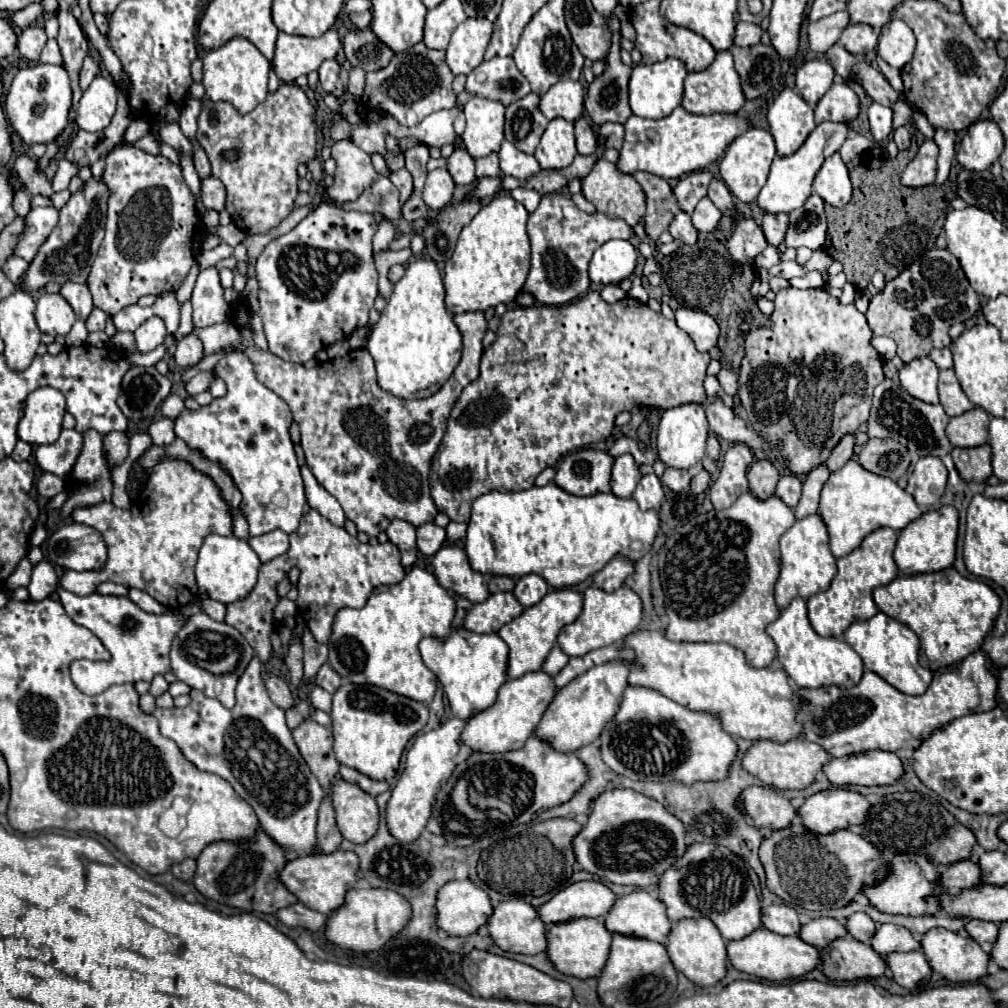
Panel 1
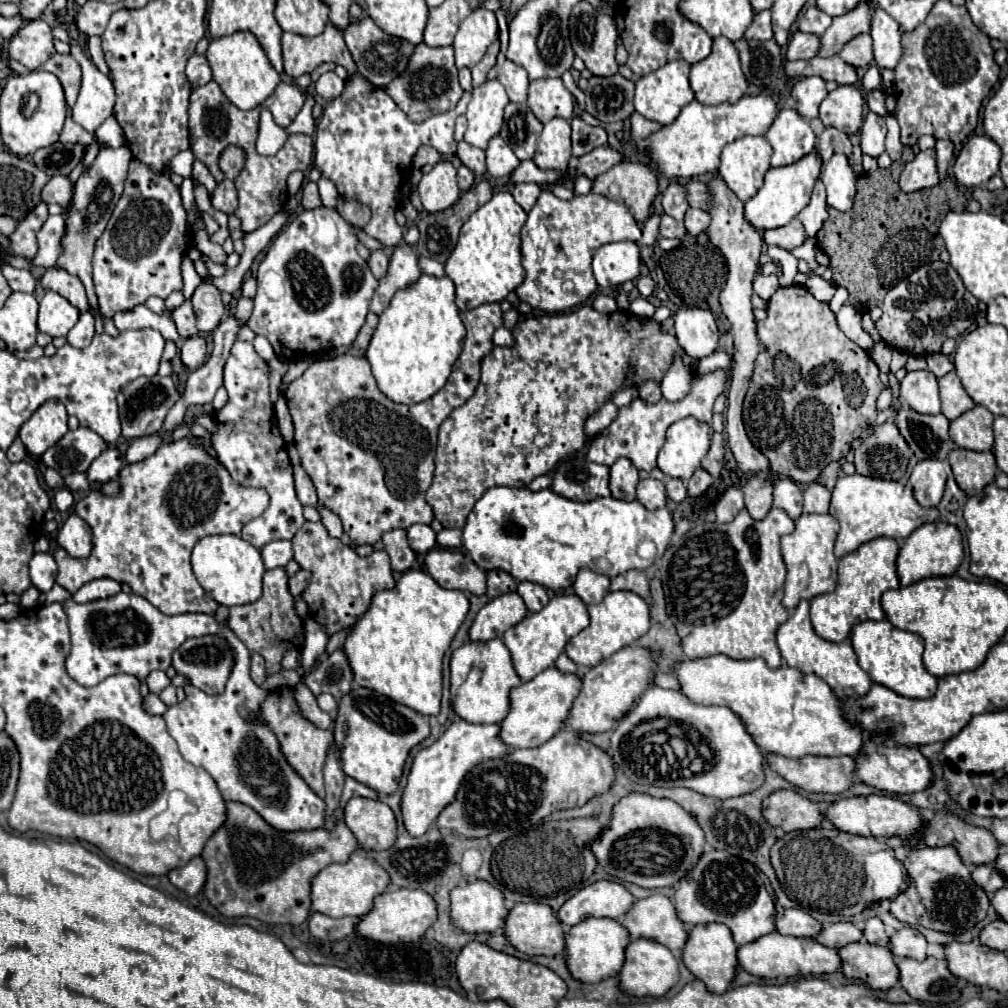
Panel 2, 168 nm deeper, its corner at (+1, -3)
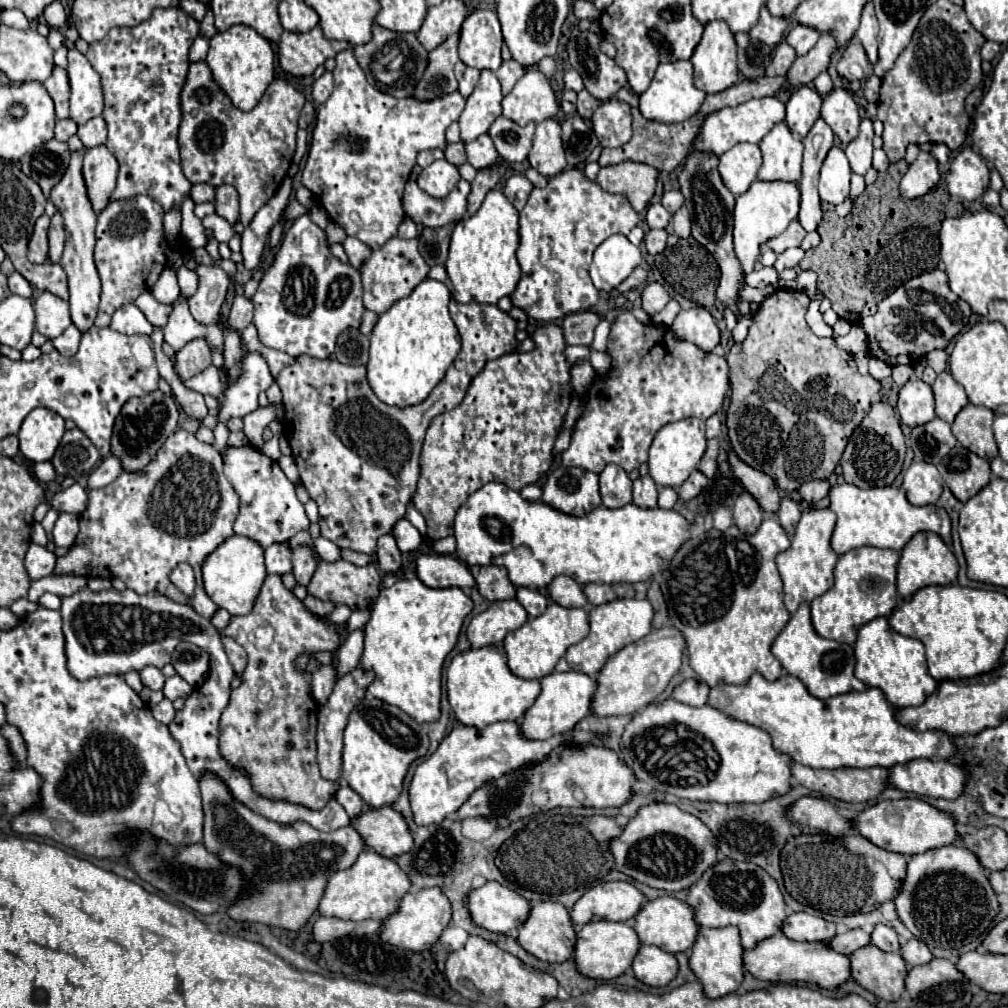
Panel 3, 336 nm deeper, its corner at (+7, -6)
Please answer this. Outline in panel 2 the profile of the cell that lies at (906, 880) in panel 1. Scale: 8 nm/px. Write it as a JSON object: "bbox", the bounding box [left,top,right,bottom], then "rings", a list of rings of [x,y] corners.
{"bbox":[890,845,990,935],"rings":[[[952,845],[946,847],[924,847],[912,851],[906,859],[906,871],[910,885],[906,893],[892,899],[890,913],[912,927],[926,927],[940,933],[960,935],[976,927],[990,909],[990,899],[982,887],[972,883],[972,871],[962,863],[958,851]]]}

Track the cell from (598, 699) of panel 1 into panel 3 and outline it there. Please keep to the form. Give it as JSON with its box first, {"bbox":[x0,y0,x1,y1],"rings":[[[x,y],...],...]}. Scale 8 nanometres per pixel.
{"bbox":[590,628,684,716],"rings":[[[660,628],[638,642],[632,642],[612,654],[602,670],[596,674],[596,696],[592,698],[590,712],[596,716],[626,716],[642,710],[642,706],[650,704],[664,688],[670,678],[678,672],[682,664],[684,638],[676,628]]]}

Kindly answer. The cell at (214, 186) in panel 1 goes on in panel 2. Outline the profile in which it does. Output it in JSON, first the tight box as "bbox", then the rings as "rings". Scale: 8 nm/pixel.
{"bbox":[212,179,238,215],"rings":[[[228,179],[218,183],[218,187],[216,187],[214,195],[212,195],[212,207],[226,213],[226,215],[236,211],[236,207],[238,207],[238,191],[234,187],[234,181],[232,181],[232,207],[230,207],[230,181]]]}

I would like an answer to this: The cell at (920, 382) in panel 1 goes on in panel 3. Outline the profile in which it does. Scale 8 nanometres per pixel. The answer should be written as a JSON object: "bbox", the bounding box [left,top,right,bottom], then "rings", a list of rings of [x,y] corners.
{"bbox":[898,378,936,426],"rings":[[[912,378],[900,388],[898,412],[906,426],[926,424],[936,418],[932,388],[920,378]]]}

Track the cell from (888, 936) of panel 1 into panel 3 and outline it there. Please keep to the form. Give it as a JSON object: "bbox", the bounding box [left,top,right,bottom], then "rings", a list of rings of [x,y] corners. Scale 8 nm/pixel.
{"bbox":[900,938,932,966],"rings":[[[916,938],[904,942],[900,946],[900,954],[902,954],[902,958],[908,966],[920,966],[920,964],[926,964],[926,962],[932,960],[932,954],[930,954],[928,946],[924,942],[916,940]]]}

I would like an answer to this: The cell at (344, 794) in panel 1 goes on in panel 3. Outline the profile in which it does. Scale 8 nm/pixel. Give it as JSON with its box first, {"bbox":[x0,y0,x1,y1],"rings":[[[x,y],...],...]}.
{"bbox":[350,806,412,858],"rings":[[[392,806],[370,808],[350,820],[364,844],[376,850],[380,856],[396,858],[412,848],[408,826]]]}

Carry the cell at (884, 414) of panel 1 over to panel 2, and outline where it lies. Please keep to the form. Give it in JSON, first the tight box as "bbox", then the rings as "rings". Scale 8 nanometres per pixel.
{"bbox":[894,407,956,459],"rings":[[[908,407],[894,411],[894,421],[918,459],[946,459],[956,447],[948,435],[950,421],[940,415],[922,415]]]}

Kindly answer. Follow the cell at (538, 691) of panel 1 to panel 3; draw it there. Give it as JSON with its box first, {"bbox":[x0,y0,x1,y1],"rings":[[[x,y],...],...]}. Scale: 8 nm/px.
{"bbox":[520,672,596,740],"rings":[[[550,672],[540,678],[542,692],[536,702],[524,712],[524,720],[520,722],[522,736],[528,740],[548,740],[556,734],[564,734],[576,726],[590,712],[590,700],[596,690],[596,680],[588,674],[580,672]]]}

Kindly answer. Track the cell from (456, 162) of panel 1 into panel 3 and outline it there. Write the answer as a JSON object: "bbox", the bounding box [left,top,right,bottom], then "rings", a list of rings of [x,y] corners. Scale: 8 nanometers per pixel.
{"bbox":[402,180,470,228],"rings":[[[408,180],[402,204],[406,216],[410,216],[414,222],[420,222],[430,228],[438,228],[448,222],[458,222],[464,216],[468,192],[470,192],[470,184],[466,180],[460,180],[444,200],[420,202],[420,188],[416,180]]]}

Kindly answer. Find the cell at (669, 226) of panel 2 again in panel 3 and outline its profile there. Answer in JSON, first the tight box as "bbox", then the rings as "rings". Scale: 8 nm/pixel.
{"bbox":[644,228,668,254],"rings":[[[662,228],[662,230],[650,230],[646,236],[644,236],[644,244],[648,248],[650,254],[658,254],[666,248],[666,238],[668,238],[668,232]]]}

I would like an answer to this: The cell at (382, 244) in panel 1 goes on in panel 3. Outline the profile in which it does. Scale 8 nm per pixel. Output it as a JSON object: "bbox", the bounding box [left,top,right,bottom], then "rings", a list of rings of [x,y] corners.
{"bbox":[302,48,466,250],"rings":[[[352,48],[342,50],[336,56],[334,90],[330,98],[318,106],[312,144],[306,166],[302,170],[302,184],[308,190],[312,190],[318,204],[328,212],[328,216],[336,224],[340,224],[346,230],[348,236],[356,236],[372,250],[378,250],[390,238],[396,236],[396,228],[404,220],[402,192],[408,174],[416,164],[416,154],[432,148],[446,148],[446,128],[460,118],[464,104],[466,100],[460,92],[452,92],[432,102],[418,102],[412,98],[398,100],[394,96],[388,96],[368,84],[364,72],[360,70],[354,58]]]}

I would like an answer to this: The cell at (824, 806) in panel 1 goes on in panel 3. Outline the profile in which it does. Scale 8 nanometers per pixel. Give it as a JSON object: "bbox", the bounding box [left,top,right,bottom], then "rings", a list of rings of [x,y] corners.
{"bbox":[850,798,958,856],"rings":[[[918,798],[878,802],[878,804],[862,810],[854,820],[850,820],[850,824],[860,836],[870,840],[872,844],[876,844],[884,850],[890,850],[890,852],[904,854],[904,856],[912,856],[912,854],[920,854],[920,852],[926,852],[932,848],[946,846],[958,838],[952,816],[936,810],[934,806],[930,806],[928,802],[918,800]]]}

